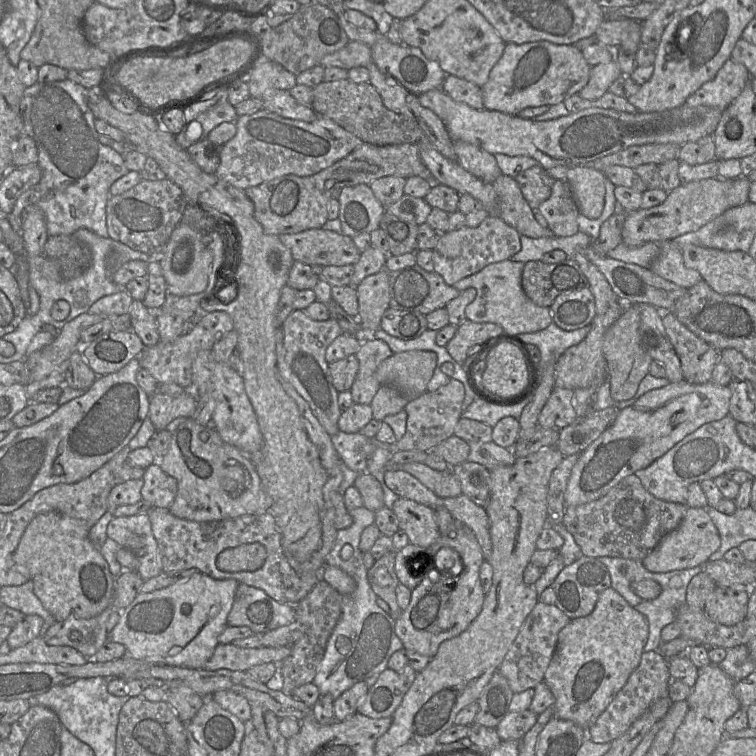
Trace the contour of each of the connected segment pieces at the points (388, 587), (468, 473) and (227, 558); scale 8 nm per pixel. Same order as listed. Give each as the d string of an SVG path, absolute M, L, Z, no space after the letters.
M395 552L387 553L377 559L368 569L367 576L370 586L378 598L385 601L390 608L390 616L396 620L401 614L397 598L396 587L399 580L395 573Z
M465 461L452 468L459 479L462 493L474 503L487 508L491 499L491 472L483 465Z
M244 544L223 550L216 558L216 565L220 570L228 572L255 571L262 567L266 556L262 544Z

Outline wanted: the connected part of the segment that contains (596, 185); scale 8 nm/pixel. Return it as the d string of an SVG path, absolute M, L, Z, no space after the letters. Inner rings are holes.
M570 167L566 173L580 214L587 218L598 218L605 204L605 179L602 171L586 167Z

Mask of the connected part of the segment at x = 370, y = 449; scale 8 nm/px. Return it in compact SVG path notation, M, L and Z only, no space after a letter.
M339 431L331 436L334 448L342 462L355 473L367 472L367 462L378 448L374 439L362 433Z

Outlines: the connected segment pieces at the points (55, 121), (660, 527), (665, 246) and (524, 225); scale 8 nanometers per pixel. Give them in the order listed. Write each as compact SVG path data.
M69 79L49 83L37 82L24 90L20 113L23 134L31 137L38 150L37 164L42 177L33 187L35 204L44 212L49 236L72 235L81 228L88 229L101 237L109 237L106 224L106 204L110 197L110 186L130 170L125 166L123 154L110 146L101 144L94 126L95 116L88 106L90 90Z
M631 474L603 497L585 504L567 506L563 524L584 556L643 561L666 534L680 525L687 509L687 505L656 498L645 489L639 477Z
M671 241L660 243L659 254L649 268L656 275L686 289L703 279L697 270L684 265L682 249Z
M501 174L492 187L497 195L497 211L490 215L497 215L520 235L530 238L554 236L548 227L542 227L535 219L514 178Z

